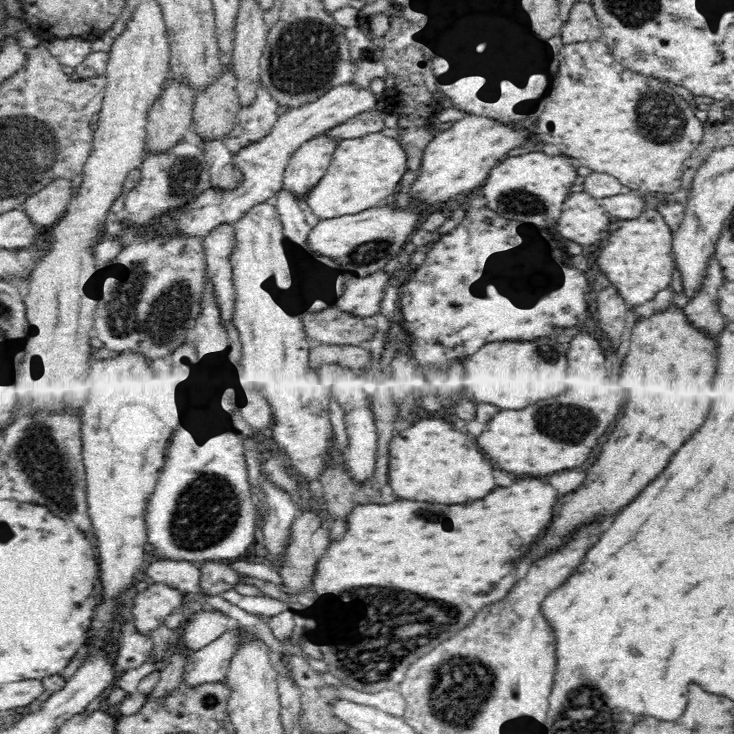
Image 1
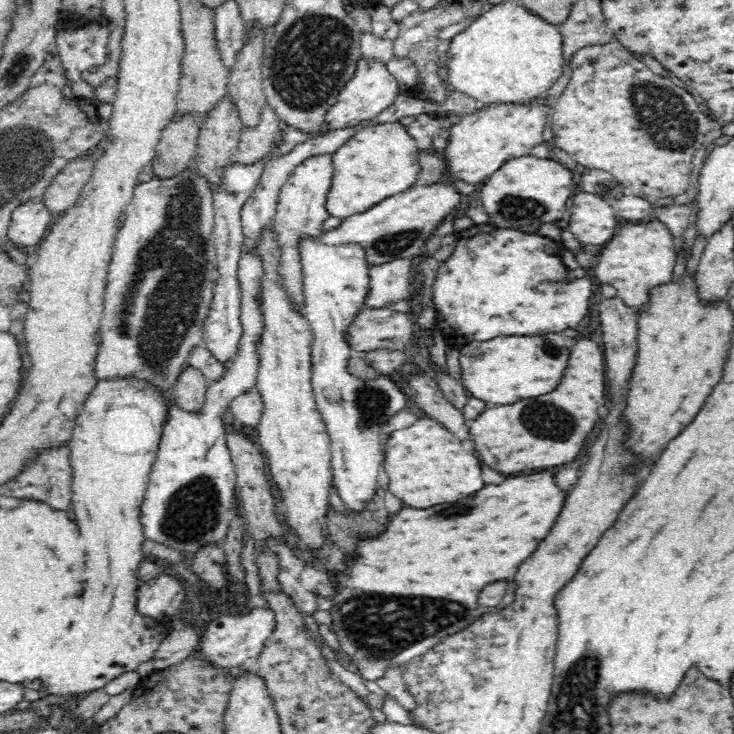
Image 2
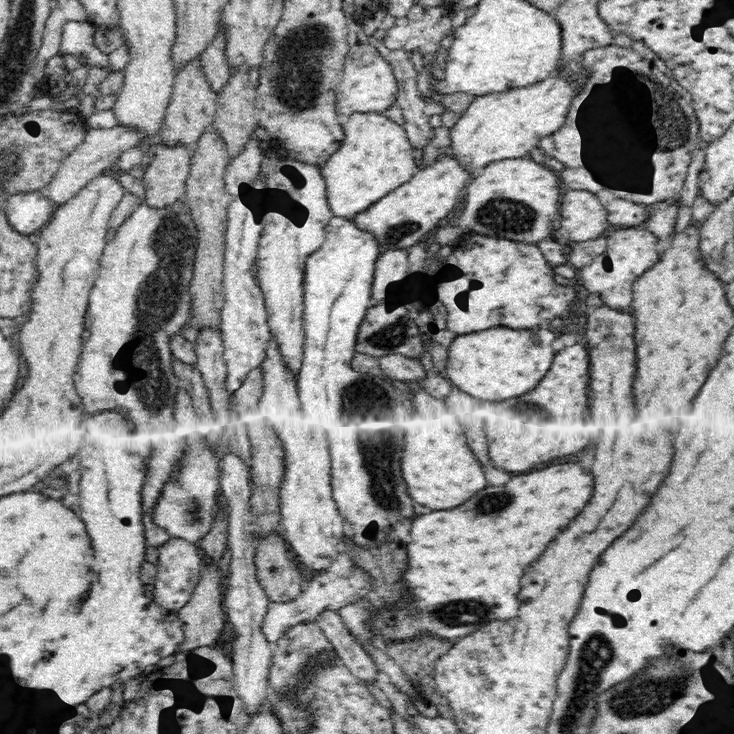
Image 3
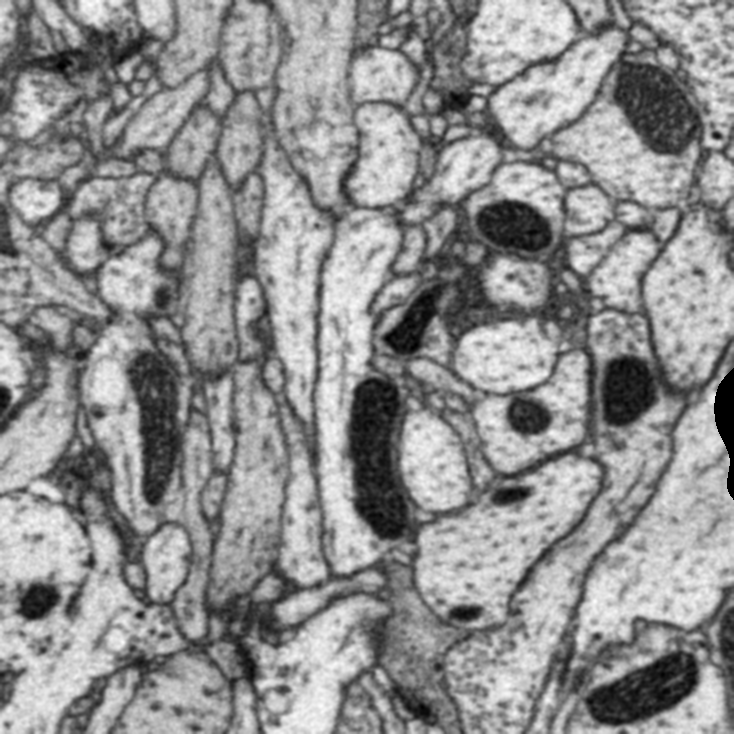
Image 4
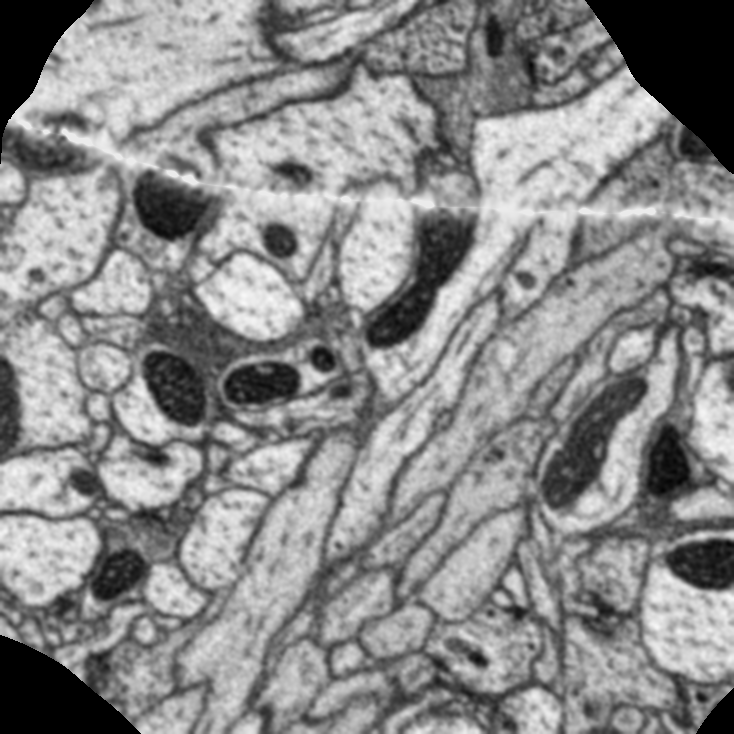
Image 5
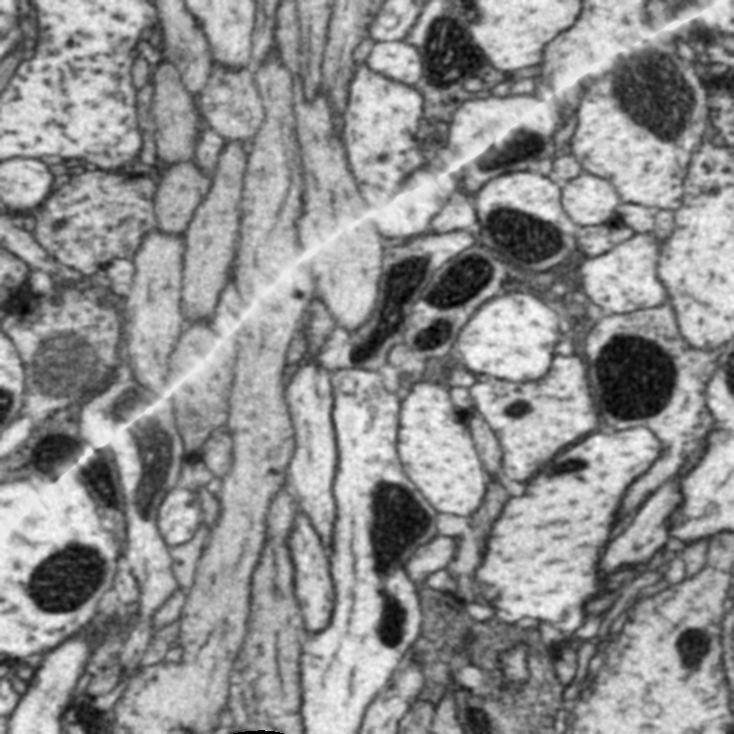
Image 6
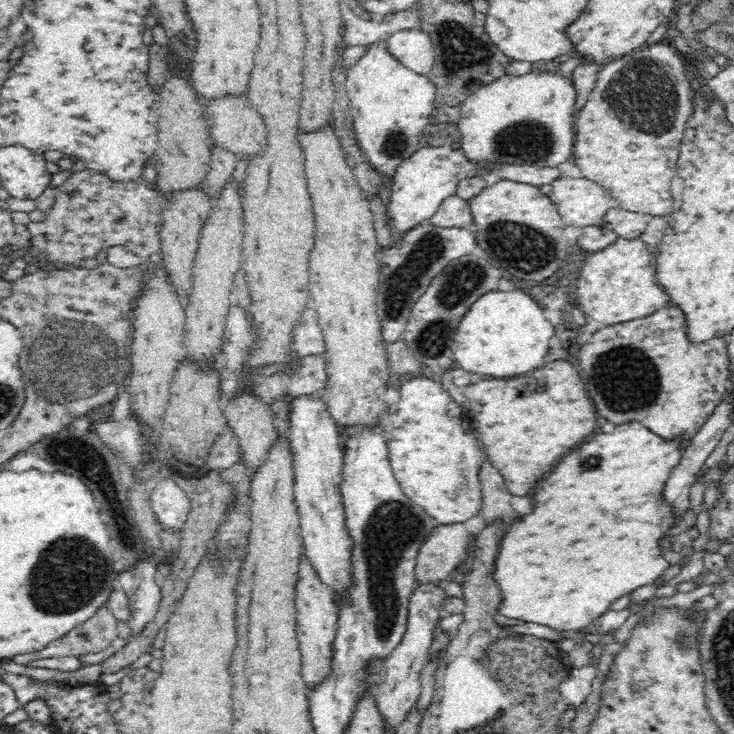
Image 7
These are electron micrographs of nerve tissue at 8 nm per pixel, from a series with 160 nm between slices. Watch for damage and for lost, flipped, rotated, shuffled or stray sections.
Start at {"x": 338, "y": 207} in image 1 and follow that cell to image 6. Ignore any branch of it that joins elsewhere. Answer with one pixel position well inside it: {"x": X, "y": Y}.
{"x": 383, "y": 138}

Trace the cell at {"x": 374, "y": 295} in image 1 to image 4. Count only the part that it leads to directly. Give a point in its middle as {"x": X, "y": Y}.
{"x": 416, "y": 240}

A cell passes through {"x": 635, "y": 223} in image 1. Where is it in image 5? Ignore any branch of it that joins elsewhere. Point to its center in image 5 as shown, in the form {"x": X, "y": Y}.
{"x": 121, "y": 284}

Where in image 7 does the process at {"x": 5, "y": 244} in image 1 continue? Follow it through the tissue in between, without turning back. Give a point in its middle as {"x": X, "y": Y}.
{"x": 23, "y": 172}

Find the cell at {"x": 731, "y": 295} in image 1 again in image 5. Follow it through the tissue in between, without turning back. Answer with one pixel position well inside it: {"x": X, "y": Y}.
{"x": 2, "y": 182}

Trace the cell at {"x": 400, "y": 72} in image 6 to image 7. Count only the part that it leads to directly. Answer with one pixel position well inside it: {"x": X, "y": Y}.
{"x": 414, "y": 48}

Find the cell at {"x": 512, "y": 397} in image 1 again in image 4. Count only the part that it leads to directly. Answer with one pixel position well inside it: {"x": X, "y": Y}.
{"x": 510, "y": 356}

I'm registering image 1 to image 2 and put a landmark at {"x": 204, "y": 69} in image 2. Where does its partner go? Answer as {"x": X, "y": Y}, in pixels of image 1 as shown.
{"x": 197, "y": 69}

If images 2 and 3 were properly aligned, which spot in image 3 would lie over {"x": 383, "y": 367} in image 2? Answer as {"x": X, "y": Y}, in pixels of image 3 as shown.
{"x": 375, "y": 367}

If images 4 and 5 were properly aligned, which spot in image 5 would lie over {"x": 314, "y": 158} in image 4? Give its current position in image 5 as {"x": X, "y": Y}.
{"x": 290, "y": 567}

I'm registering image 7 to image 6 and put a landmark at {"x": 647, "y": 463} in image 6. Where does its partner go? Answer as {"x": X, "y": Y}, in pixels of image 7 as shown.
{"x": 641, "y": 468}

